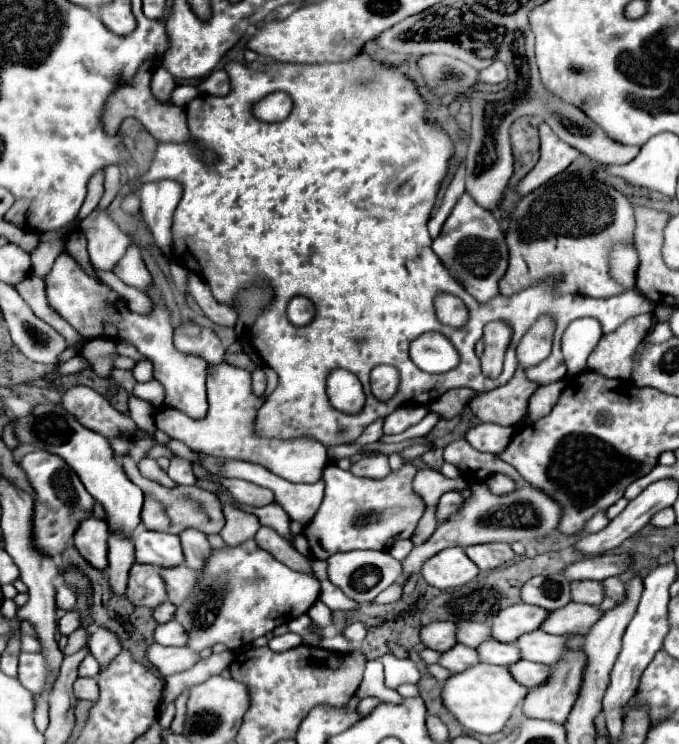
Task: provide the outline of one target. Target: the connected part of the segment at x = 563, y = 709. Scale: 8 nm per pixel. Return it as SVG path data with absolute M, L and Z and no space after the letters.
M571 633L567 635L567 647L563 651L563 657L551 665L551 673L547 677L545 683L529 689L525 701L523 701L523 715L525 717L533 717L533 719L551 719L555 723L565 723L577 697L579 697L579 691L581 691L581 685L583 685L583 671L585 671L585 665L587 665L587 655L583 651L583 641L585 641L585 635L579 635L579 633Z

